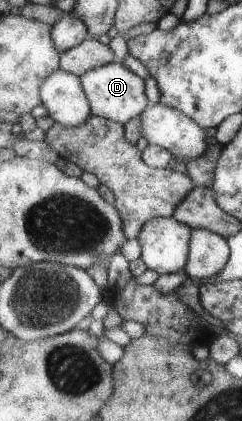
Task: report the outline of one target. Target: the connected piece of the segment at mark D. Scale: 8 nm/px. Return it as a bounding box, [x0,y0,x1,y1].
[82,61,149,124]

